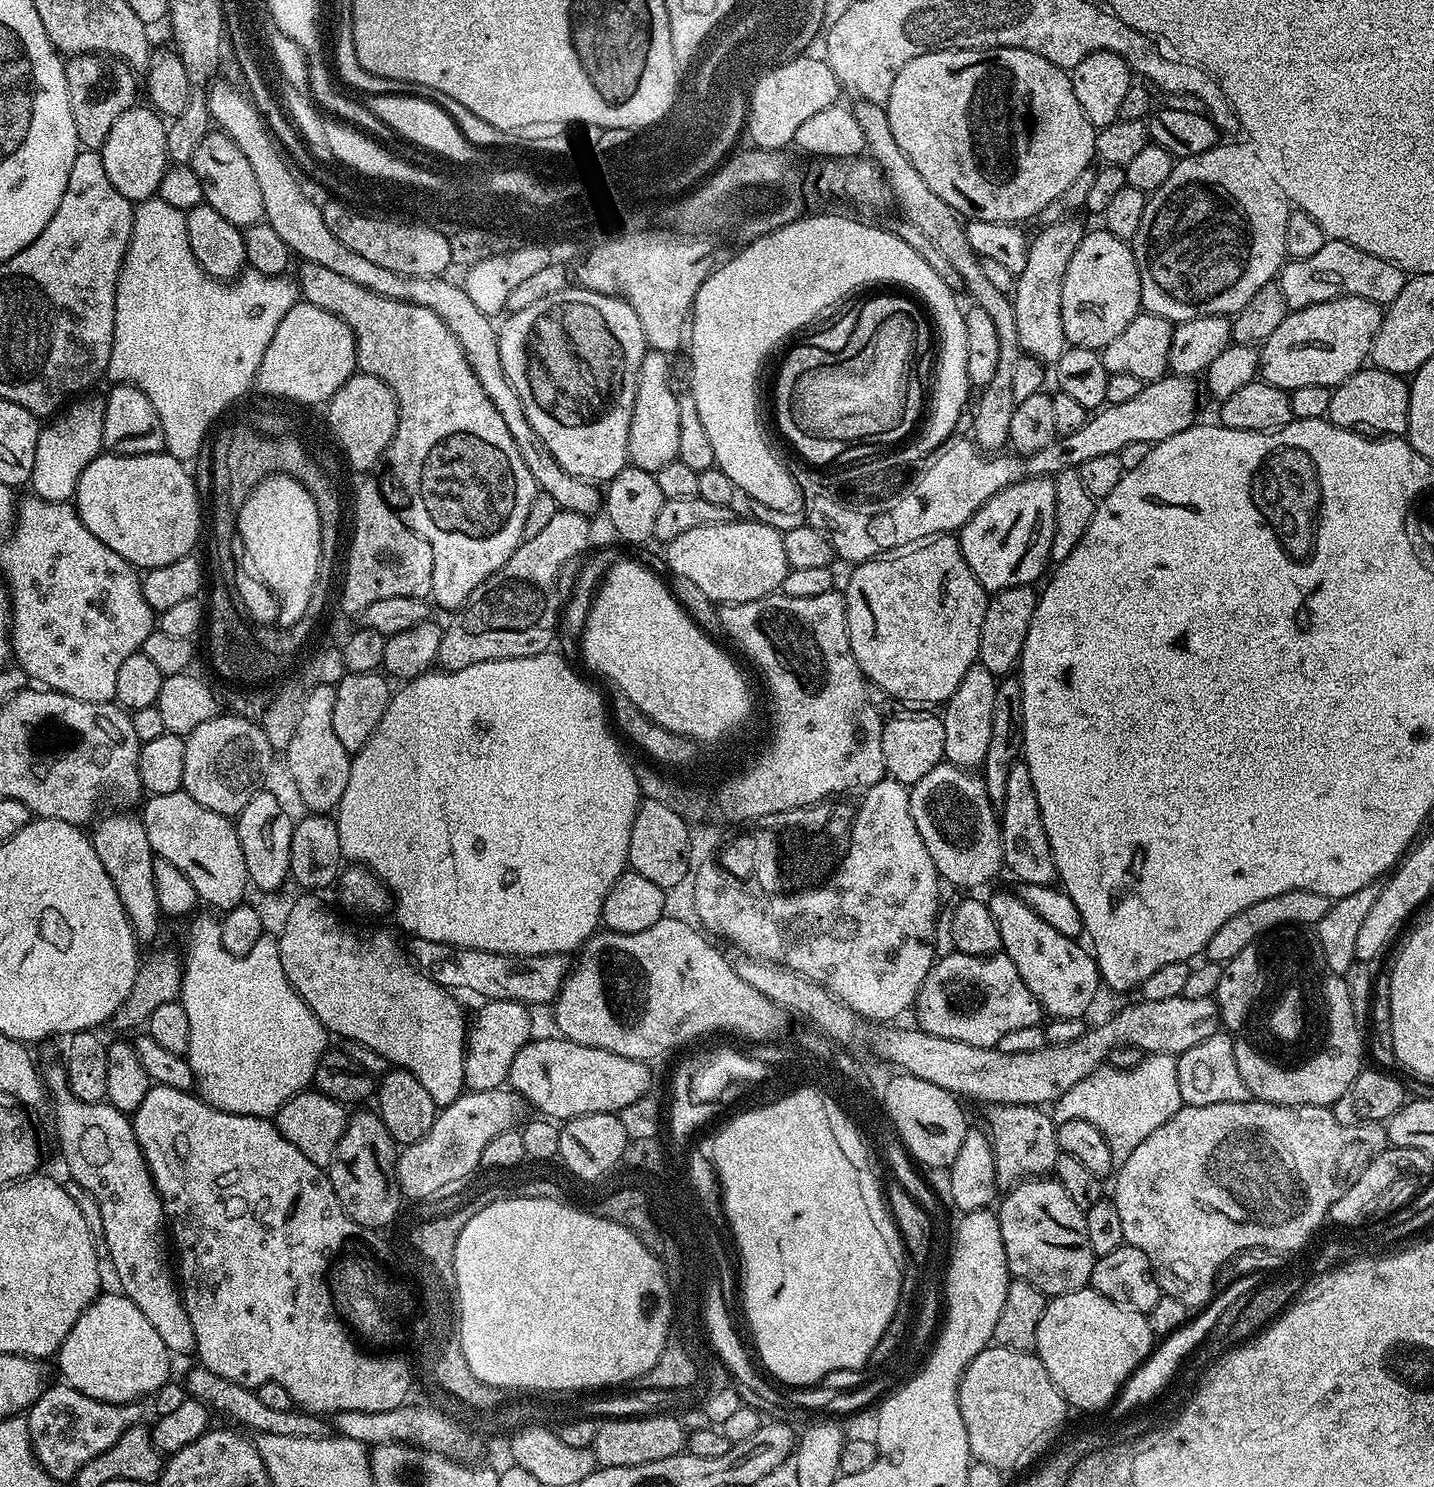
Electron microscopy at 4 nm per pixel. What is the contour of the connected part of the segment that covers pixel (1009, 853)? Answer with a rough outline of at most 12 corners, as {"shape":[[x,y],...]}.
{"shape":[[1010,768],[1000,809],[1007,871],[1020,884],[1057,879],[1034,782]]}

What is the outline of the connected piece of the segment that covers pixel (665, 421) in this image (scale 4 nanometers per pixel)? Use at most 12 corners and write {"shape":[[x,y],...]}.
{"shape":[[647,351],[628,454],[657,472],[677,460],[678,402],[670,360]]}

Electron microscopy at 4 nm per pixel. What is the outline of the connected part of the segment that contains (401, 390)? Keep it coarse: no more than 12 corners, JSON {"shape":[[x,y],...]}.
{"shape":[[303,261],[396,395],[388,505],[463,608],[538,491],[434,310]]}

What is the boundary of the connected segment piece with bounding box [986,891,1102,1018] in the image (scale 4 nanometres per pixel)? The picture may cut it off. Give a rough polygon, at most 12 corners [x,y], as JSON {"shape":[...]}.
{"shape":[[1015,891],[986,900],[1003,955],[1052,1018],[1102,988],[1083,943]]}

